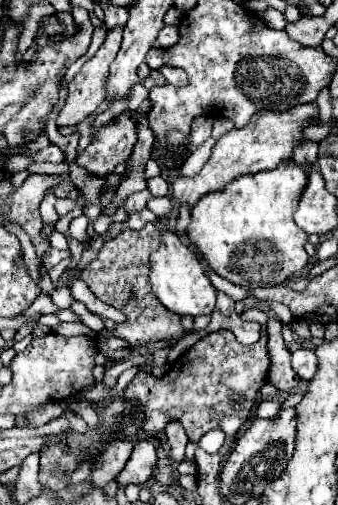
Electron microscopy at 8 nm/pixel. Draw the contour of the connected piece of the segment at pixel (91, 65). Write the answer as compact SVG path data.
M113 28L107 32L105 36L105 42L101 44L101 48L95 52L95 56L91 60L85 62L85 68L81 68L81 72L77 72L77 76L71 80L69 84L69 98L67 98L67 104L63 106L61 114L59 114L59 120L57 124L59 126L77 126L81 124L87 116L91 116L97 106L105 100L107 96L107 90L105 90L105 80L107 80L107 74L109 74L109 64L115 60L117 52L119 52L119 46L121 46L121 40L123 40L123 28Z

